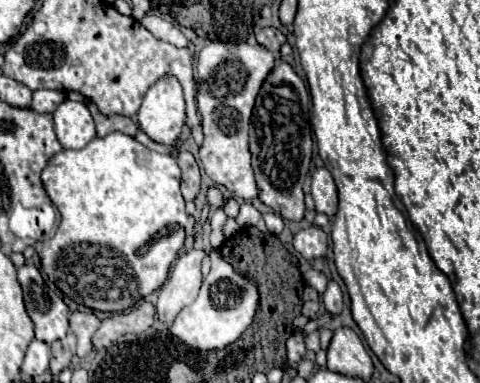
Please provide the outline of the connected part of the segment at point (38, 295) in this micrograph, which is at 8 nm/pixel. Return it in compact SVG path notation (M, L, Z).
M23 265L19 269L19 283L23 287L27 313L35 325L35 339L47 345L63 339L69 329L69 307L61 295L49 289L35 265Z

